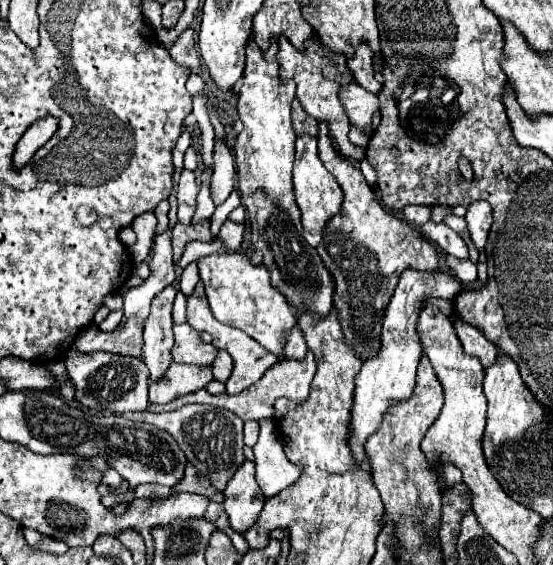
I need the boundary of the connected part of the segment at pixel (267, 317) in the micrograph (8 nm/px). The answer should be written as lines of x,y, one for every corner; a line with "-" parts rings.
240,252
204,256
198,260
198,268
214,316
222,324
230,324
234,328
248,332
254,340
258,340
268,352
272,352
280,360
286,358
286,332
294,328
296,318
294,310
288,306
284,296
270,284
270,272
264,266
252,266
250,260

